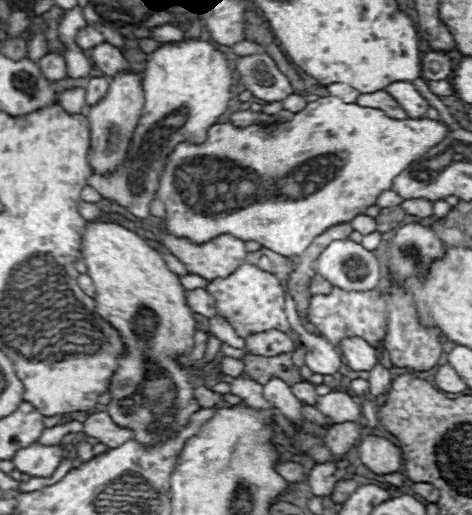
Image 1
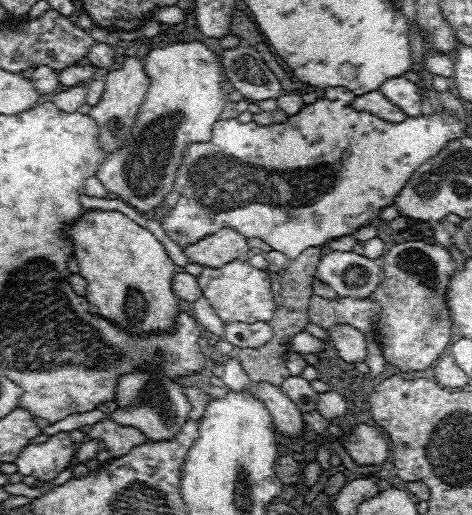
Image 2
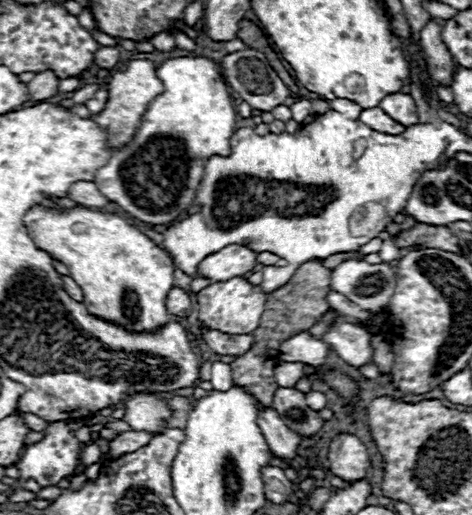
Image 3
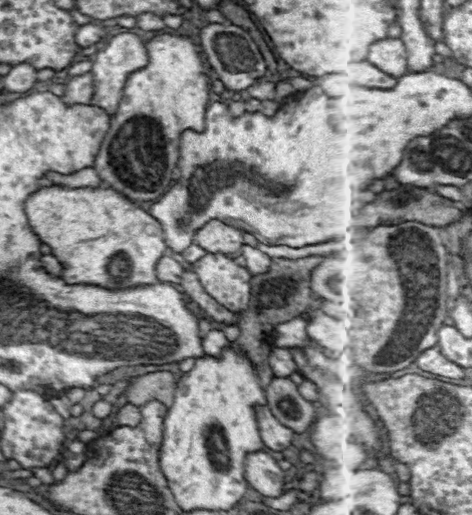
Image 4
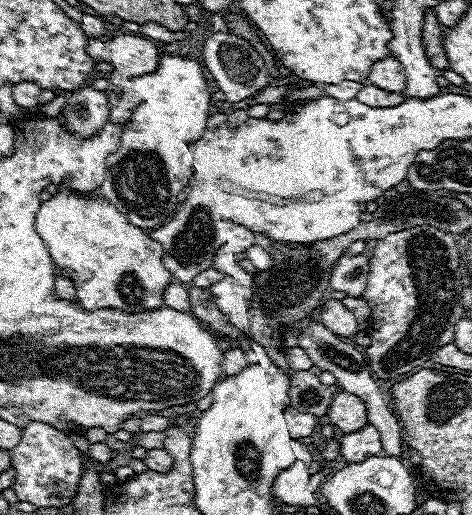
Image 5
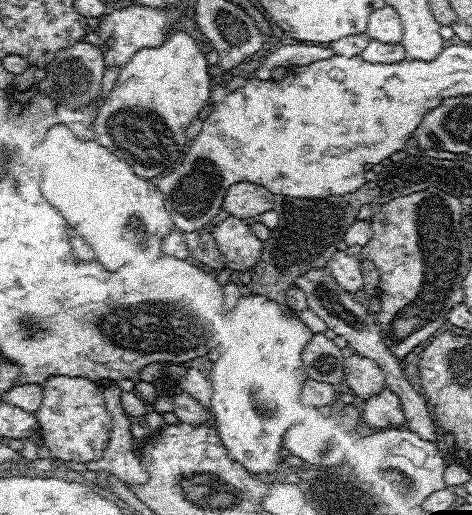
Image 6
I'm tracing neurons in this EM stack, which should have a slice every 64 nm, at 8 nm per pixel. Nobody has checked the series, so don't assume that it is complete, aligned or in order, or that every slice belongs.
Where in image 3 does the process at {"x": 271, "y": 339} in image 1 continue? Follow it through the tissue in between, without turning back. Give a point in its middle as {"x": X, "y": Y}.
{"x": 226, "y": 345}

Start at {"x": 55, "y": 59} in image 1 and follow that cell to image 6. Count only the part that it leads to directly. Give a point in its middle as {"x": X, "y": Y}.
{"x": 13, "y": 63}

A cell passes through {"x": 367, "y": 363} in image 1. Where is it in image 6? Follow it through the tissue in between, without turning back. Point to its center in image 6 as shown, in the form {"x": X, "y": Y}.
{"x": 347, "y": 271}

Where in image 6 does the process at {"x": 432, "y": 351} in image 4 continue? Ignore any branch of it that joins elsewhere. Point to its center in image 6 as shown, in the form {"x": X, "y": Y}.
{"x": 461, "y": 317}

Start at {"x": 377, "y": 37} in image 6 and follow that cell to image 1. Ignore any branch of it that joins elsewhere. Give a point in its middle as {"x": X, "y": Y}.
{"x": 415, "y": 105}

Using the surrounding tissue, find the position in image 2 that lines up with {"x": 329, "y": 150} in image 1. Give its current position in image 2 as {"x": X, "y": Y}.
{"x": 327, "y": 157}

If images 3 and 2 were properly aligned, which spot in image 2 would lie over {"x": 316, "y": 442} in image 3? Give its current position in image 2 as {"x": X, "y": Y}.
{"x": 328, "y": 427}

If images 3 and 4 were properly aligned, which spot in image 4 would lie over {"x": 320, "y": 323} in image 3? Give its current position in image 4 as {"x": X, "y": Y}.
{"x": 304, "y": 315}

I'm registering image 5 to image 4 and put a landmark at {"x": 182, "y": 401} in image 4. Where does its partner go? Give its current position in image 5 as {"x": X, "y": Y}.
{"x": 209, "y": 438}

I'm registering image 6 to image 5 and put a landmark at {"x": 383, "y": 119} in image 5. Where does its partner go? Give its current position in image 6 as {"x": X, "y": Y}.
{"x": 387, "y": 77}

